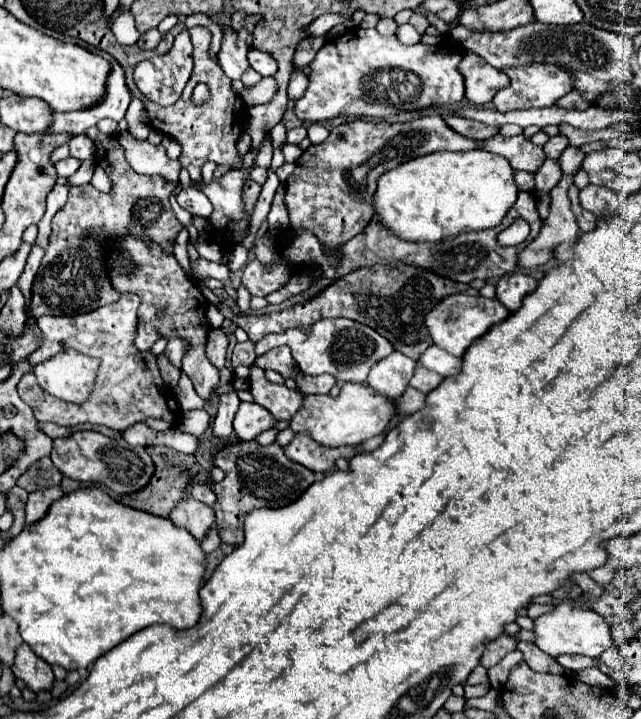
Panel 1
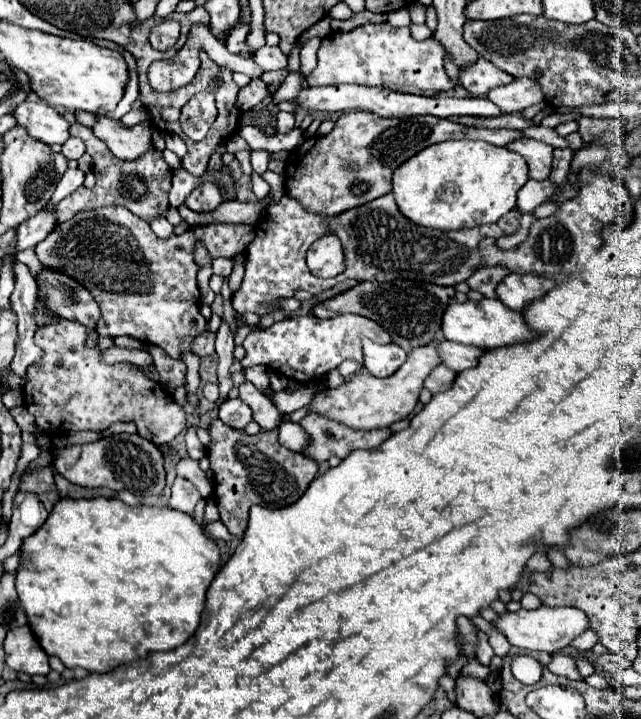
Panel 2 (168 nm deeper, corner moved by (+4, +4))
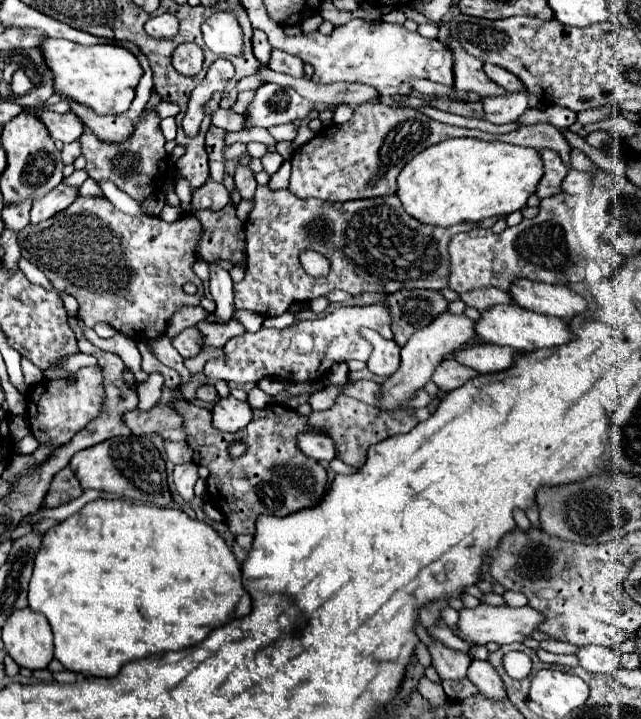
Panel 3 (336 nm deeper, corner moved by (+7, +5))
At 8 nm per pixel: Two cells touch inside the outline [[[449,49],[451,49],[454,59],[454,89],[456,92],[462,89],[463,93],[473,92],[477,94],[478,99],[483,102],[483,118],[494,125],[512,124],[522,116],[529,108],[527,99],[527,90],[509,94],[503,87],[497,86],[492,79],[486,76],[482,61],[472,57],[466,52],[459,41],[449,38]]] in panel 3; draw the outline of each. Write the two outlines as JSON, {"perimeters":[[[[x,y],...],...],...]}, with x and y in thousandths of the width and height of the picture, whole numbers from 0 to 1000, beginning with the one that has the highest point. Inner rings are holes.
{"perimeters":[[[[700,53],[700,68],[708,82],[708,124],[721,124],[722,129],[738,128],[746,138],[789,134],[794,131],[785,121],[775,120],[758,106],[752,85],[727,72],[716,57]]],[[[822,125],[749,139],[754,142],[755,167],[771,174],[799,172],[825,150]]]]}

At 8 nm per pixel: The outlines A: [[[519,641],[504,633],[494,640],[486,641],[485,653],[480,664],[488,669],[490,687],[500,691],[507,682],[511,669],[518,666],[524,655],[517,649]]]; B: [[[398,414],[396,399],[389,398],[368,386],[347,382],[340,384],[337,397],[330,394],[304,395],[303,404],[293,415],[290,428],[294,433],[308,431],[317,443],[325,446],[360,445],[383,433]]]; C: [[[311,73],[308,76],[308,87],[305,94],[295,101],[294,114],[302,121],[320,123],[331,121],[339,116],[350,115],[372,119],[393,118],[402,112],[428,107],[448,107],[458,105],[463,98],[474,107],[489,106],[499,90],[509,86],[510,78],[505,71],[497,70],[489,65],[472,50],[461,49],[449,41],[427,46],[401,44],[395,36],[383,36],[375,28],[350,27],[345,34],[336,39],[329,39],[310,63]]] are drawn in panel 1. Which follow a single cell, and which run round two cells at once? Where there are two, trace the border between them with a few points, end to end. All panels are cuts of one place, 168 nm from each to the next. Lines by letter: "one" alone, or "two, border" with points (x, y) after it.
A: two, border (516, 648), (502, 658), (488, 669)
B: one
C: two, border (462, 49), (457, 69), (463, 80), (464, 97)

